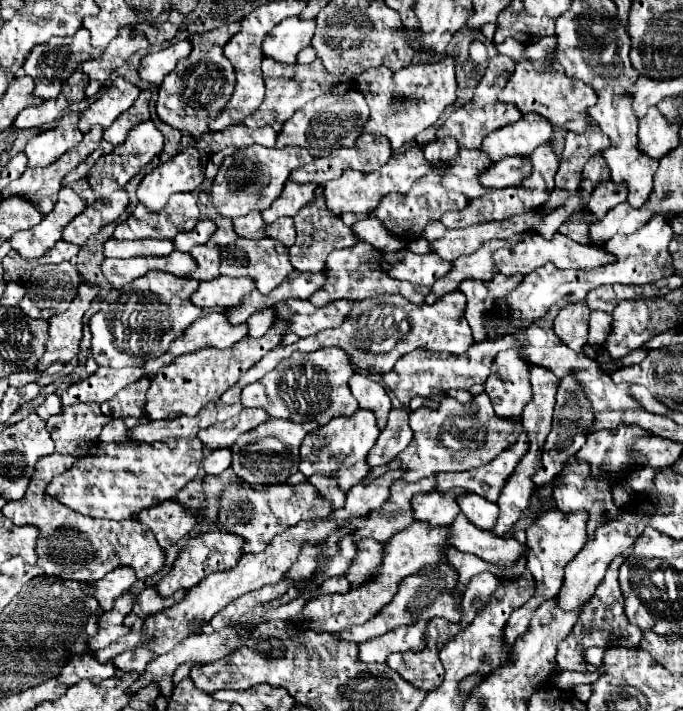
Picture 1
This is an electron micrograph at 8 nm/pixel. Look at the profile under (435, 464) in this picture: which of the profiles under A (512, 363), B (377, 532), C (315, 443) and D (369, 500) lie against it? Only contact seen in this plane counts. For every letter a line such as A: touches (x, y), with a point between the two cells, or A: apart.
A: touches (494, 408)
B: touches (419, 479)
C: touches (367, 476)
D: touches (382, 474)

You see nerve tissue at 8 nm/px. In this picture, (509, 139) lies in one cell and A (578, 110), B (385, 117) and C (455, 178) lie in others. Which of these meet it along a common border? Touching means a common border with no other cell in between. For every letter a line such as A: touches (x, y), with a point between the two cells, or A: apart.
A: touches (533, 112)
B: apart
C: touches (487, 154)

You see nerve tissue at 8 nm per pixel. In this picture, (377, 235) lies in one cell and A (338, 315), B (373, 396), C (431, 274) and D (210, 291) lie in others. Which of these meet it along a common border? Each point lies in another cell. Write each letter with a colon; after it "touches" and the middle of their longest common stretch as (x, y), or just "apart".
A: apart
B: apart
C: touches (392, 251)
D: apart

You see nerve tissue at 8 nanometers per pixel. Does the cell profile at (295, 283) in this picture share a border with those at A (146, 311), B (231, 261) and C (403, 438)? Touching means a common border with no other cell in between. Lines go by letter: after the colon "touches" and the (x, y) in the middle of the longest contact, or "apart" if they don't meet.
A: apart
B: touches (282, 282)
C: apart

